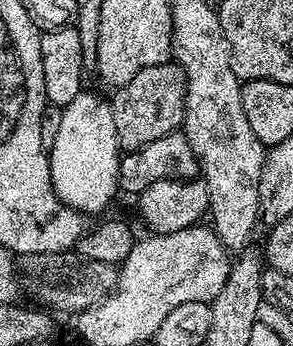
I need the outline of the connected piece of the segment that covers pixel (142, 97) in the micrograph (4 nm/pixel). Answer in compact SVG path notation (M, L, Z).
M167 62L160 66L148 66L132 78L122 88L113 93L111 112L115 118L116 138L123 153L135 152L140 146L148 146L148 142L156 142L156 138L164 138L164 134L172 134L183 127L185 118L186 76L185 70L177 62Z

